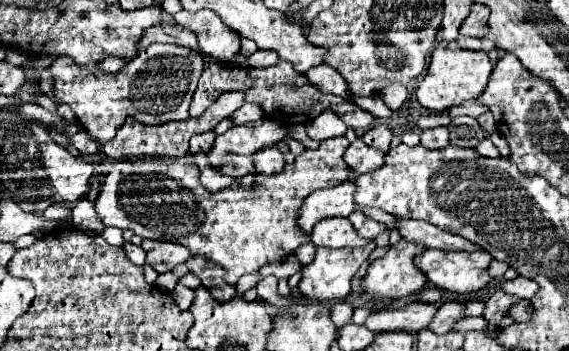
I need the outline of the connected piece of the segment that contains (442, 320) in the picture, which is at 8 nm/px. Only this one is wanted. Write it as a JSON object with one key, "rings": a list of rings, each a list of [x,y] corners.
{"rings":[[[452,301],[452,303],[442,303],[442,305],[438,307],[434,319],[430,321],[428,329],[430,329],[432,333],[436,333],[436,335],[444,335],[444,333],[452,331],[452,325],[462,317],[462,309],[464,309],[464,305],[462,305],[462,303],[456,303],[456,301]]]}

